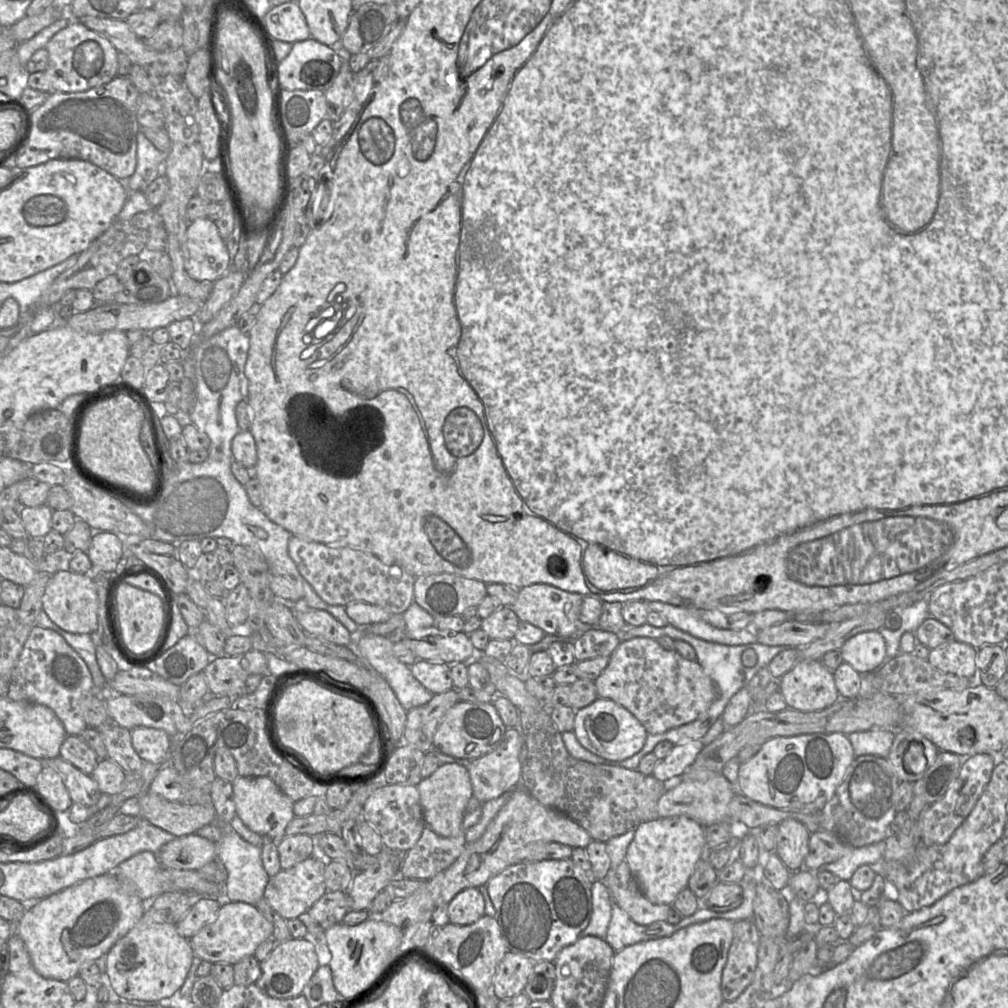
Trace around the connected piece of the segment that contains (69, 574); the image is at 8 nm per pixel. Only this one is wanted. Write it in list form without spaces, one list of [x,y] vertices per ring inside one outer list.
[[[62,569],[50,576],[42,597],[42,610],[64,631],[75,634],[93,634],[98,624],[99,597],[91,574]]]

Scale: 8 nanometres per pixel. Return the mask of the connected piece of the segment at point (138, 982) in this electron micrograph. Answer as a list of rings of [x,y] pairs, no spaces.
[[[146,909],[139,922],[107,952],[104,957],[105,971],[108,974],[111,988],[118,996],[131,1000],[160,1001],[180,990],[195,954],[190,939],[181,936],[176,925],[154,921]]]

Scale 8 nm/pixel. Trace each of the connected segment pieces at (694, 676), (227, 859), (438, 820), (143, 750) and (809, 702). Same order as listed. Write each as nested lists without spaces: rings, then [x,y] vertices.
[[[649,637],[621,641],[595,685],[600,698],[623,706],[640,721],[648,734],[662,734],[694,721],[719,698],[718,689],[697,661],[685,659],[676,650],[665,650],[656,639]]]
[[[225,825],[224,835],[217,843],[216,859],[222,862],[228,873],[223,891],[221,892],[224,900],[256,905],[264,897],[265,888],[271,877],[263,867],[261,847],[245,841],[230,825]]]
[[[442,764],[431,776],[417,785],[425,826],[441,837],[451,838],[462,829],[466,807],[473,796],[468,769],[460,764]]]
[[[139,726],[131,729],[132,745],[138,756],[153,764],[169,763],[172,737],[162,729]]]
[[[799,659],[778,684],[787,708],[799,711],[823,710],[840,697],[833,672],[820,660]]]

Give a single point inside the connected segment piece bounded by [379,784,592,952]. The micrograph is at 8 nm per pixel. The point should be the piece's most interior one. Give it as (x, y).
(523, 820)

